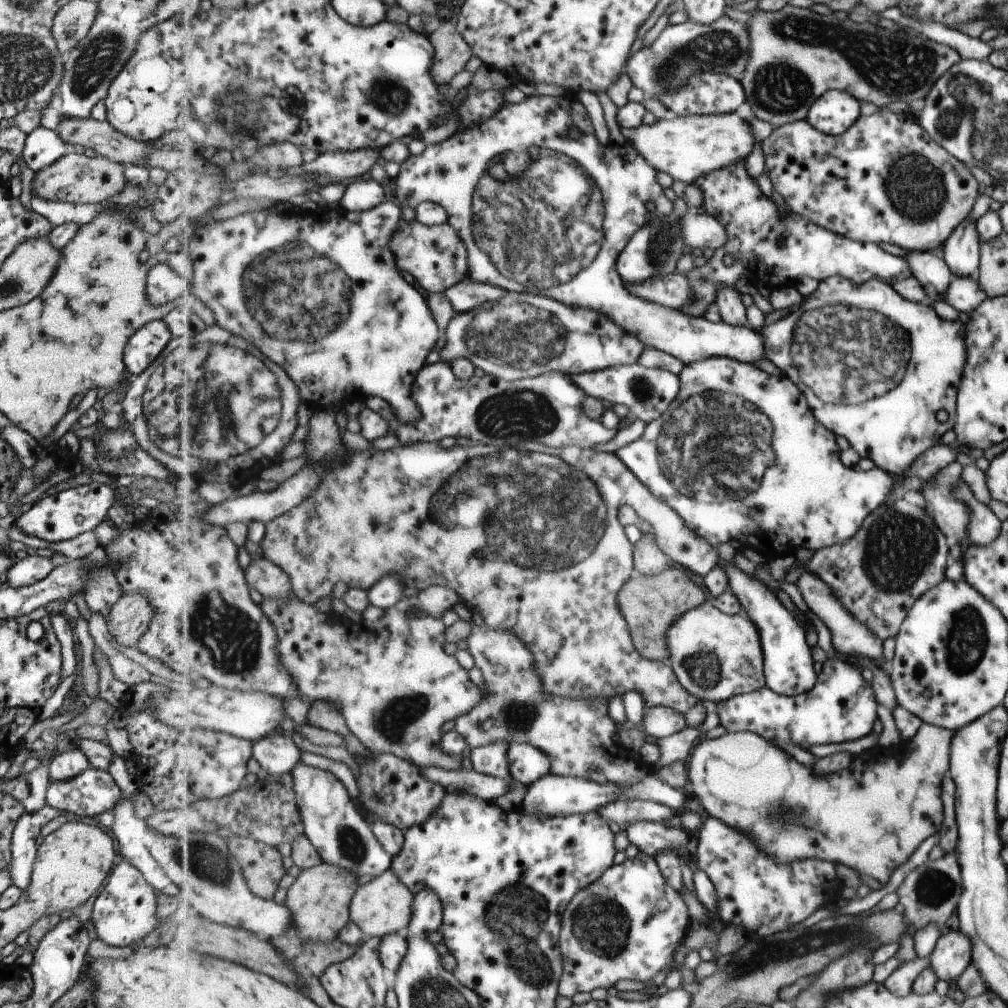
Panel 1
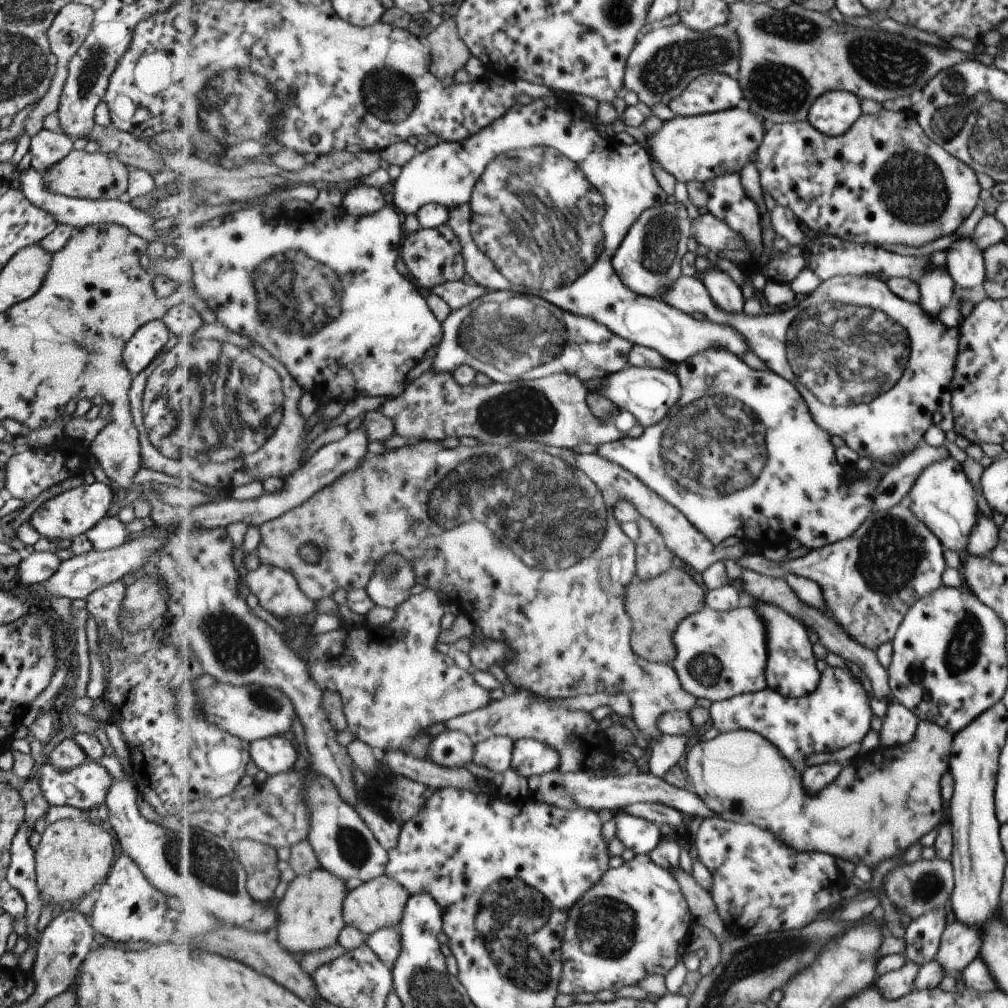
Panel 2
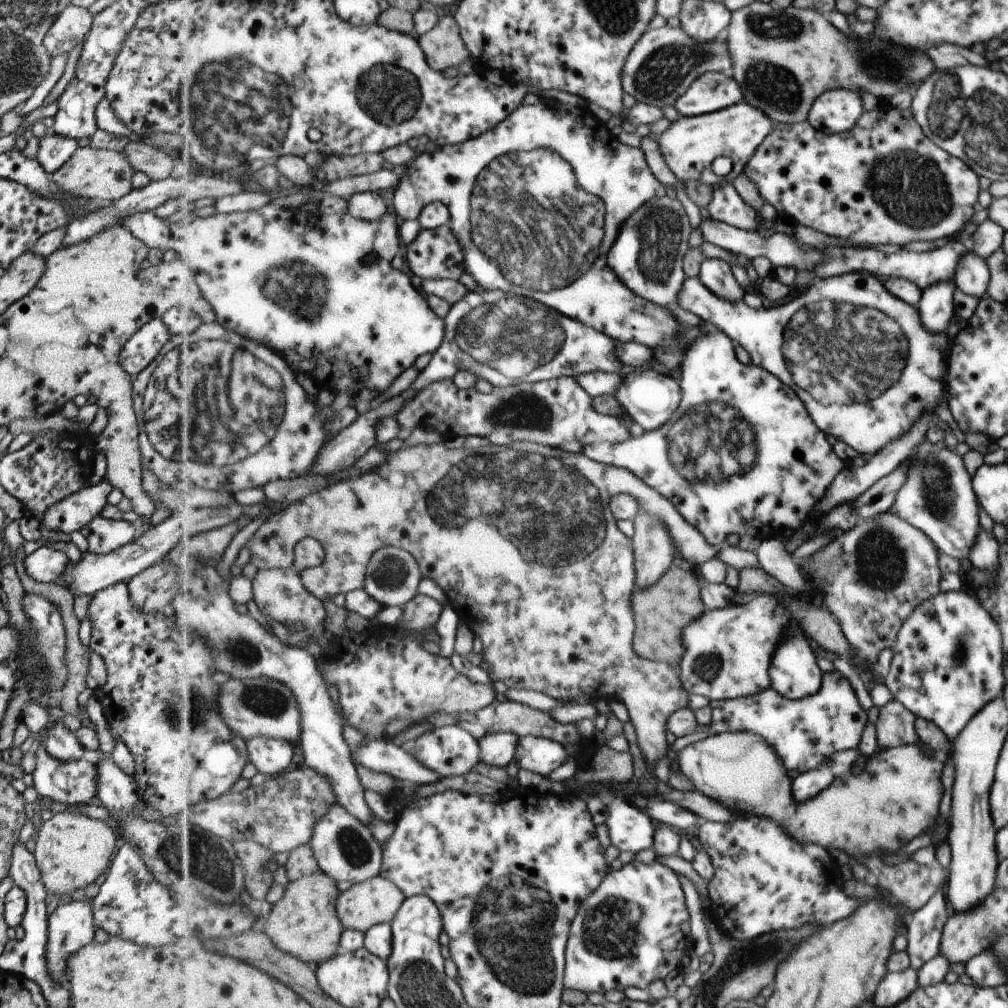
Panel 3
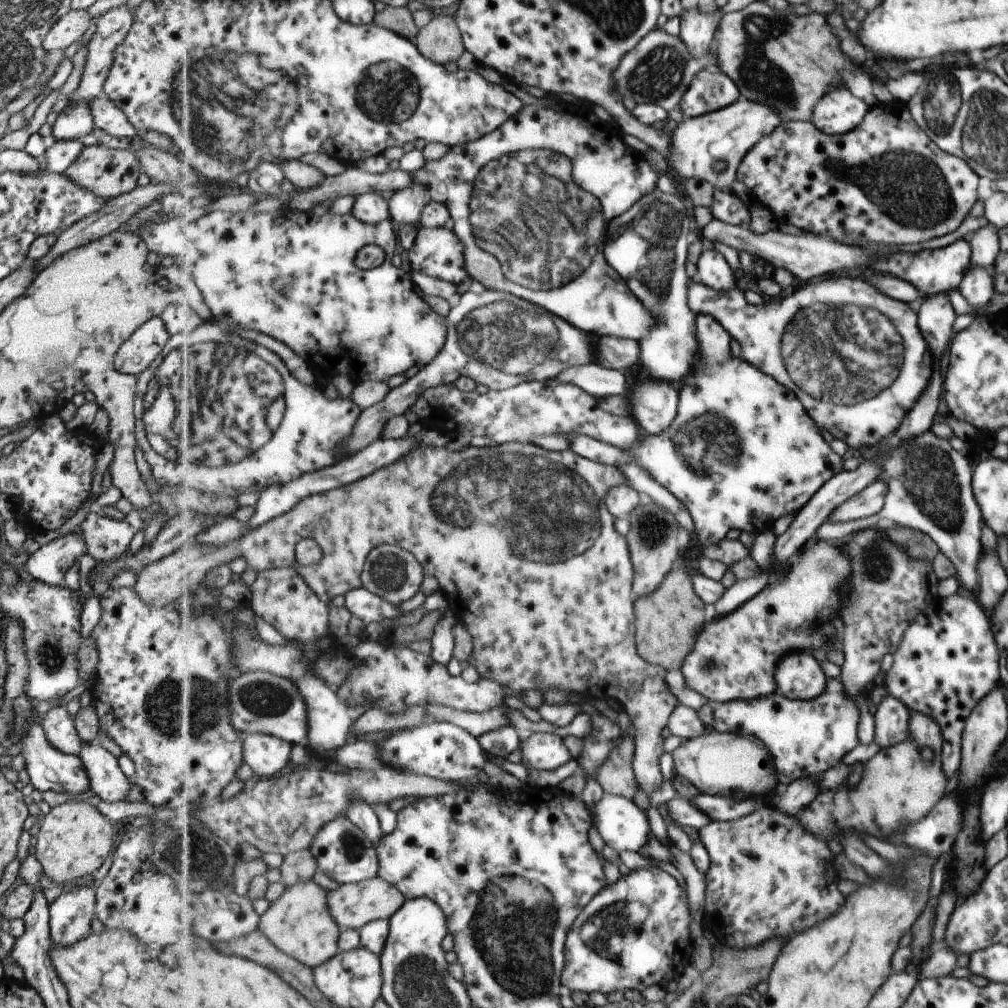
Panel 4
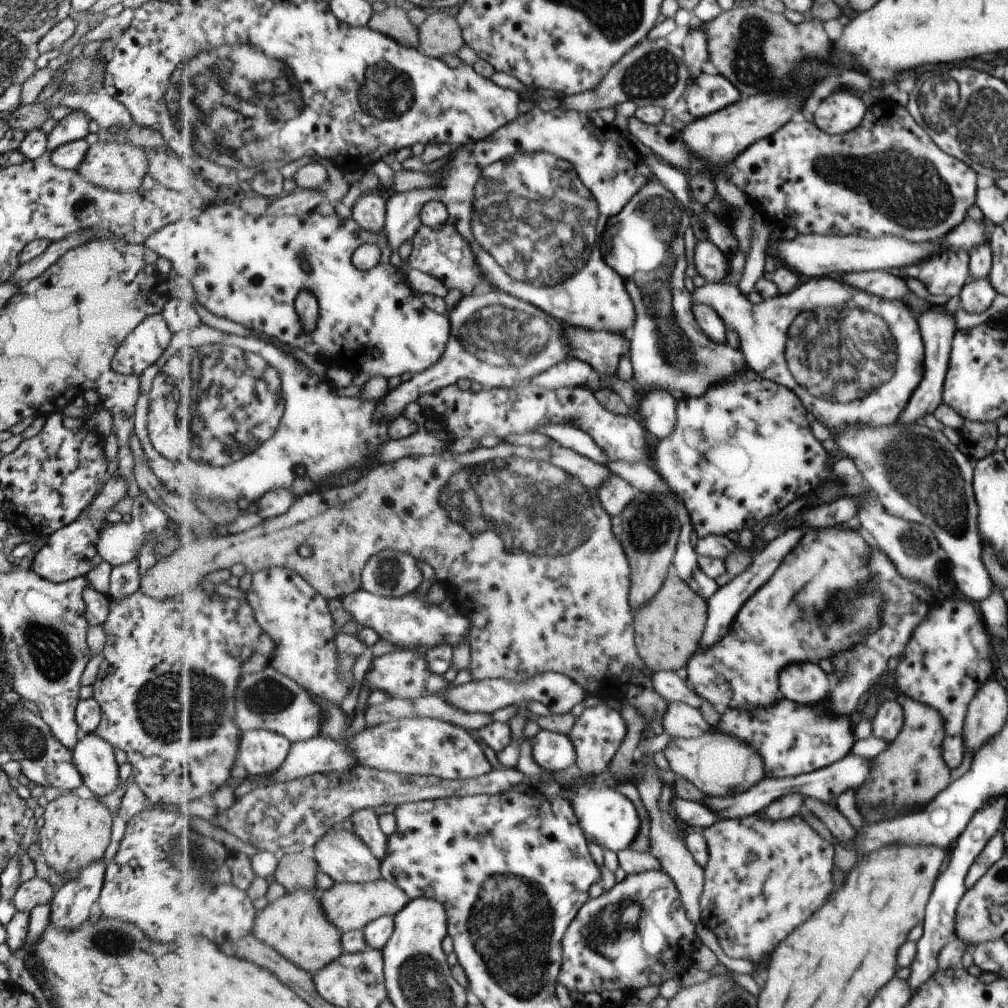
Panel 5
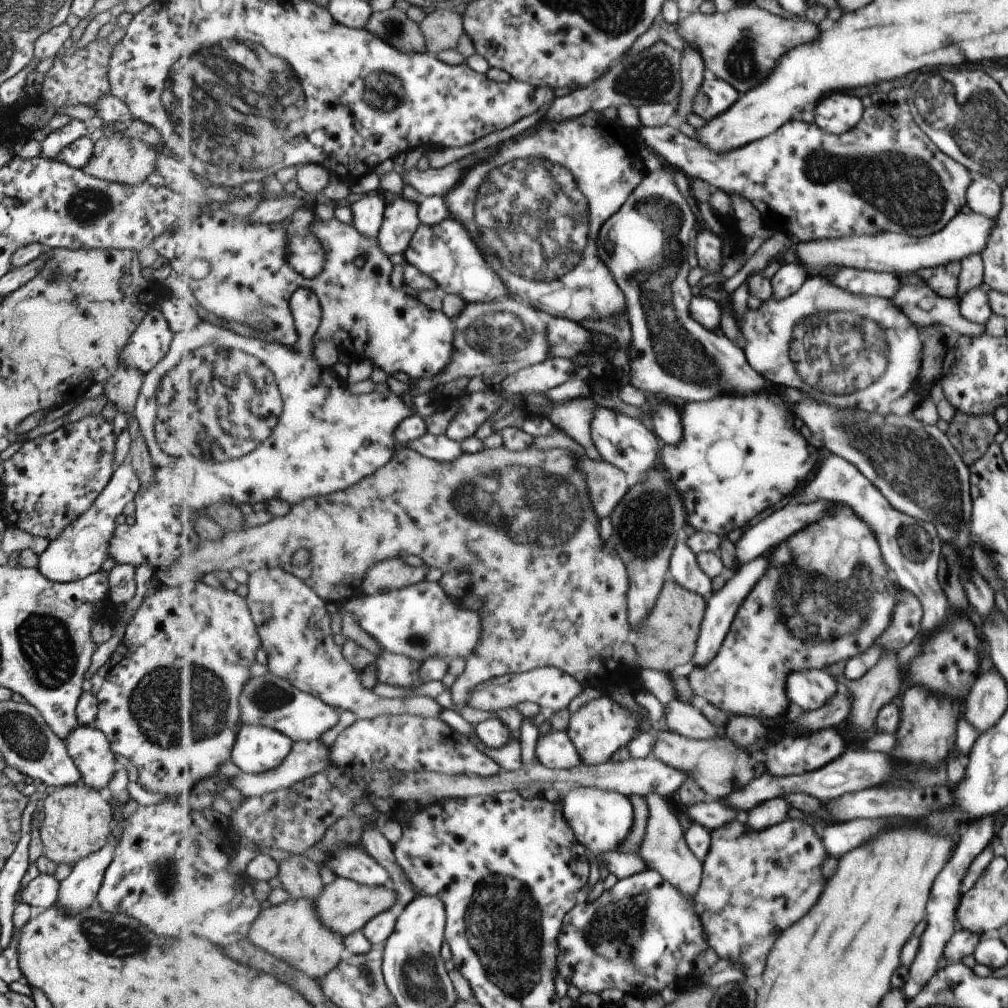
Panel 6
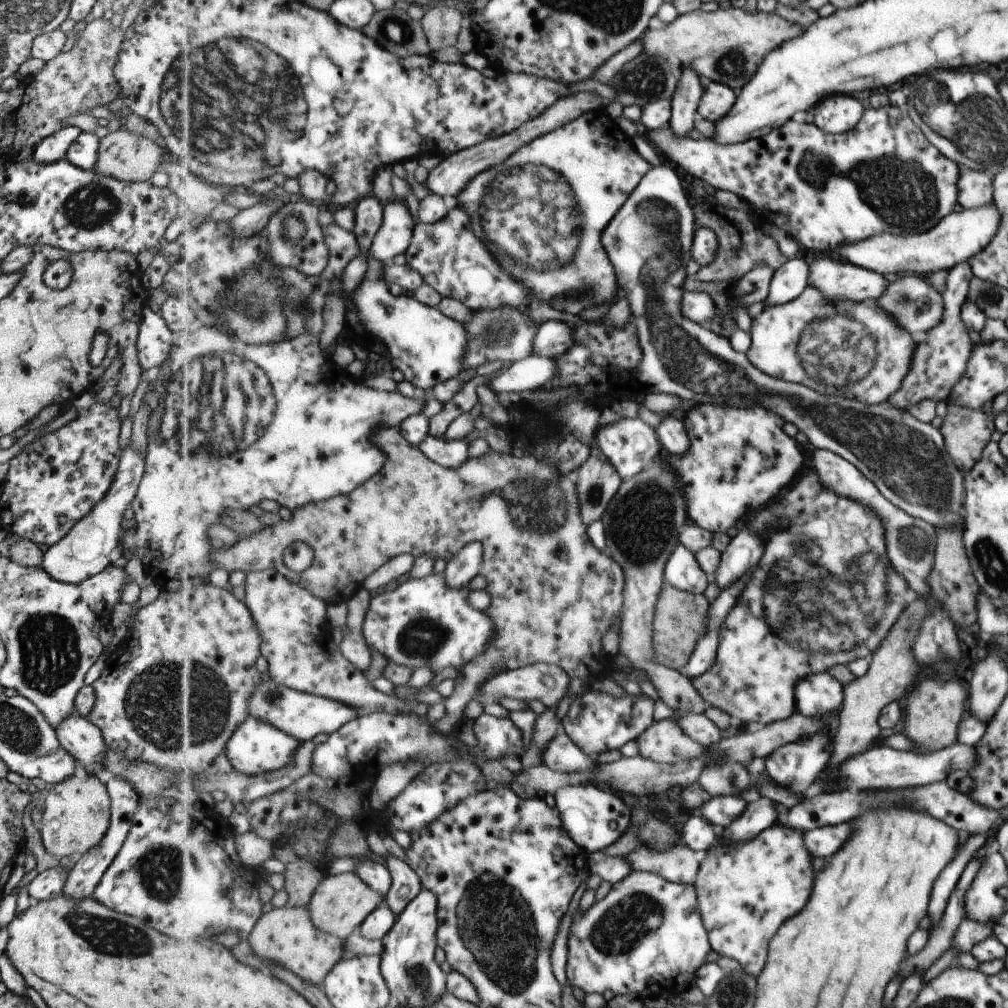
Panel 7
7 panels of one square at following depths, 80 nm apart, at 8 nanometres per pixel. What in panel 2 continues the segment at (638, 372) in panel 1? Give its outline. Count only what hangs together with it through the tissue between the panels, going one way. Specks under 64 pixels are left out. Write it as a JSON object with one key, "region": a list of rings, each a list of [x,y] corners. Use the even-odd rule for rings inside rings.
{"region":[[[630,364],[623,370],[608,375],[606,380],[598,393],[611,399],[618,411],[629,411],[645,428],[661,422],[682,395],[680,378],[673,370]]]}

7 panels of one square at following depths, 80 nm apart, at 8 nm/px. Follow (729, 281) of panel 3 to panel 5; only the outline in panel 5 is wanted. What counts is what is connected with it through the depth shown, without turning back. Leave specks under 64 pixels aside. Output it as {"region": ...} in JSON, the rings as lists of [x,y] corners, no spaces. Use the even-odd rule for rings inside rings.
{"region":[[[708,239],[697,242],[694,262],[696,263],[698,274],[707,283],[721,283],[723,278],[730,273],[730,259]]]}

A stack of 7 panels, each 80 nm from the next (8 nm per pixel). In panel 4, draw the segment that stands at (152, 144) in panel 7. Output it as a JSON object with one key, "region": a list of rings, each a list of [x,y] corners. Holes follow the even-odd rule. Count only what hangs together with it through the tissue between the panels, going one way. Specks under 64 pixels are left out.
{"region":[[[91,145],[83,147],[77,158],[70,162],[65,170],[61,173],[68,178],[73,184],[87,189],[91,194],[101,199],[111,199],[117,195],[129,192],[136,185],[139,174],[143,173],[133,149],[110,149],[103,145]]]}

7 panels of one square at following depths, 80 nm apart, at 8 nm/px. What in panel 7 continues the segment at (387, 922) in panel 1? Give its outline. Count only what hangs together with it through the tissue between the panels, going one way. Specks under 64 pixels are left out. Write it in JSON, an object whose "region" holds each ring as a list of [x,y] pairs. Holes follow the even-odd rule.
{"region":[[[355,872],[341,873],[331,877],[327,876],[321,881],[308,907],[312,919],[319,928],[346,941],[360,928],[365,919],[382,905],[383,901],[386,902],[386,896],[378,890],[373,890]]]}

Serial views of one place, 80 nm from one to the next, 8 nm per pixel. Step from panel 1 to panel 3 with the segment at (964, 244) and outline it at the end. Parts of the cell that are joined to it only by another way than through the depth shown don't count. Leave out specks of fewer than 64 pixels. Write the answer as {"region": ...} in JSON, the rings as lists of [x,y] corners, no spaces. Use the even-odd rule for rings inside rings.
{"region":[[[965,251],[956,266],[952,281],[954,286],[967,296],[982,298],[983,292],[986,293],[989,273],[986,262],[975,256],[971,251]]]}

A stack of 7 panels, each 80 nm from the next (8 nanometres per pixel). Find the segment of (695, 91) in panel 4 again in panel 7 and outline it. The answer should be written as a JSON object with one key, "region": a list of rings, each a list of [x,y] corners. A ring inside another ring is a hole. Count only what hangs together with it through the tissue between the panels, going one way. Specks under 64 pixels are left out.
{"region":[[[707,80],[698,112],[708,121],[716,123],[729,114],[736,106],[737,94],[729,85],[722,82]]]}

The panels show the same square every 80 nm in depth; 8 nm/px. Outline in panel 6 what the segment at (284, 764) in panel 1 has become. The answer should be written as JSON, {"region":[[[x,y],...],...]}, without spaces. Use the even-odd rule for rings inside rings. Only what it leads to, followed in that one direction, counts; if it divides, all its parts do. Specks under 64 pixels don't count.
{"region":[[[243,725],[231,760],[244,773],[261,774],[279,768],[295,744],[277,729],[265,725]]]}

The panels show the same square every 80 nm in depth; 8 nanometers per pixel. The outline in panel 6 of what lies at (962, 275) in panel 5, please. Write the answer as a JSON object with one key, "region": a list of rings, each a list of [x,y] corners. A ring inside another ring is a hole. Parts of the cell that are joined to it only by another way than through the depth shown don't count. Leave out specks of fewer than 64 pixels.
{"region":[[[960,261],[922,268],[915,272],[923,282],[940,297],[951,298],[957,296],[958,275]]]}

